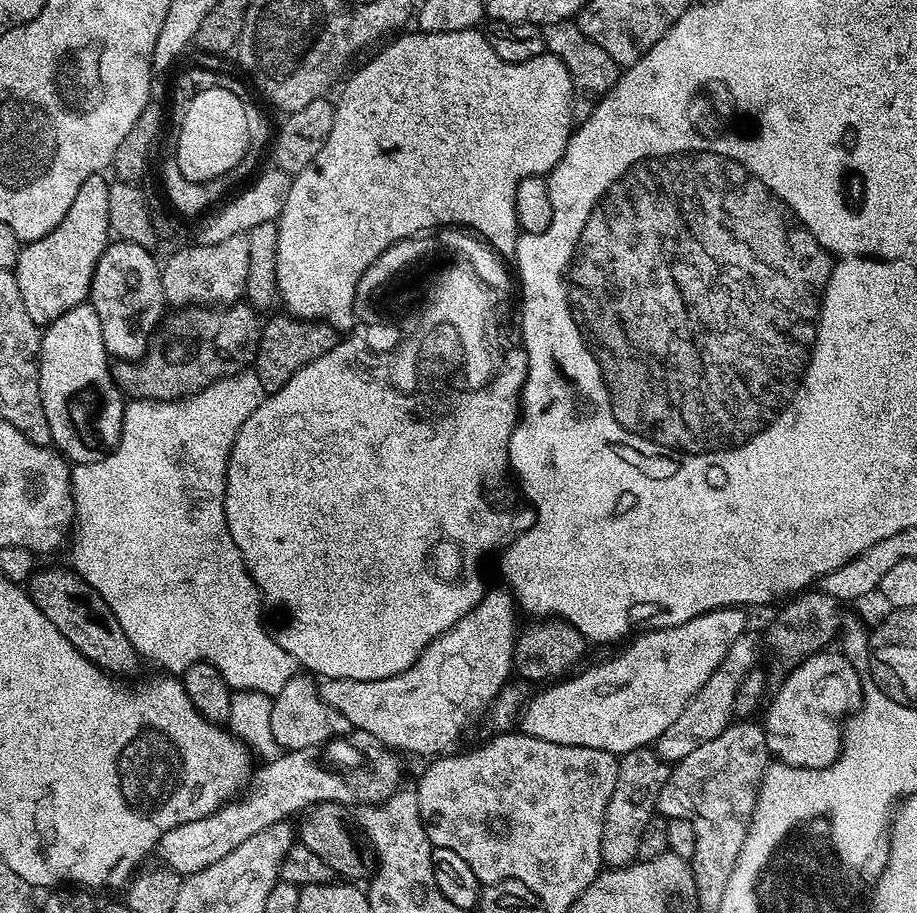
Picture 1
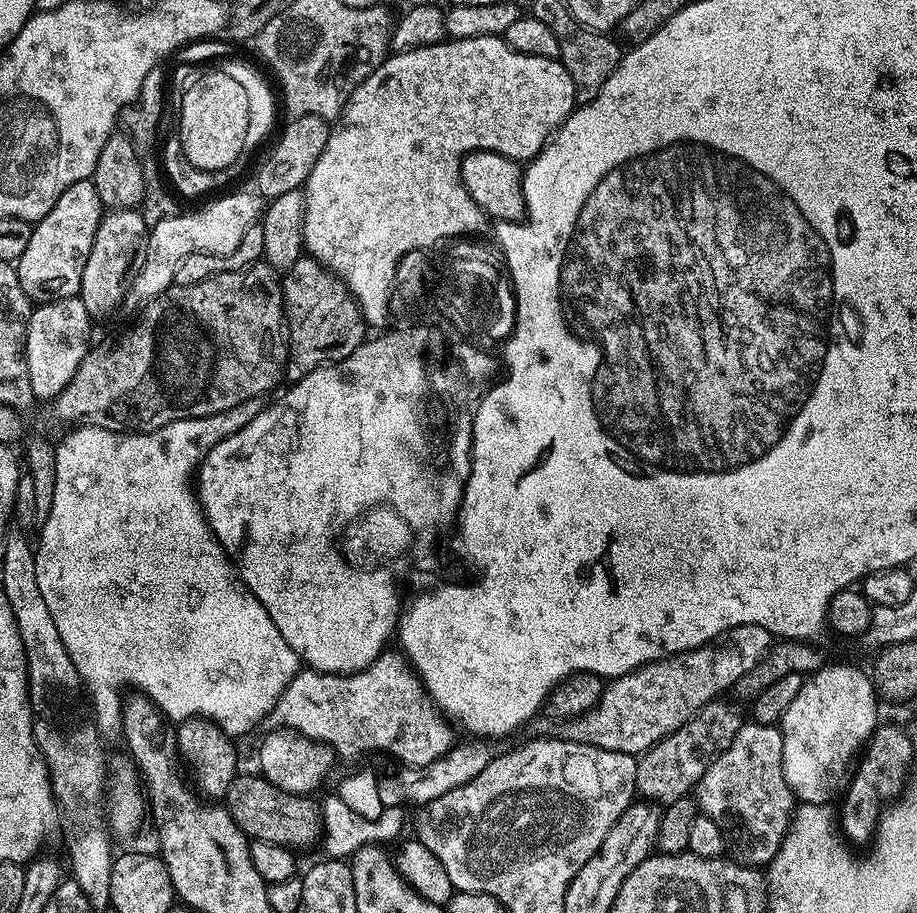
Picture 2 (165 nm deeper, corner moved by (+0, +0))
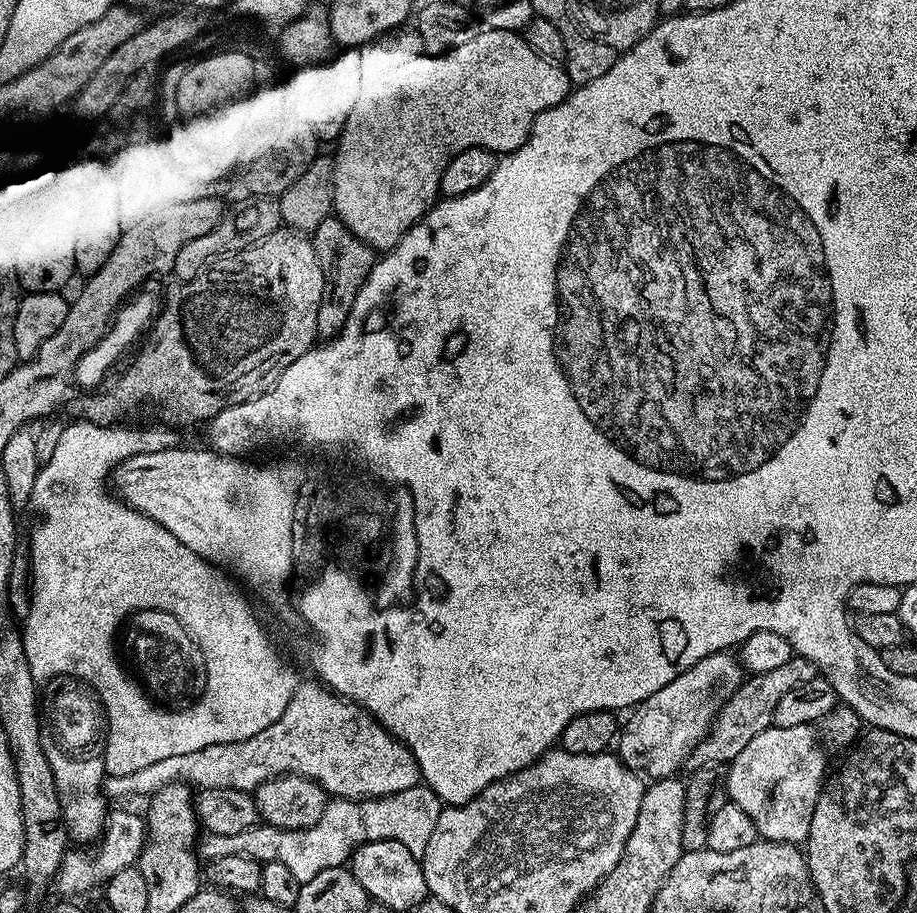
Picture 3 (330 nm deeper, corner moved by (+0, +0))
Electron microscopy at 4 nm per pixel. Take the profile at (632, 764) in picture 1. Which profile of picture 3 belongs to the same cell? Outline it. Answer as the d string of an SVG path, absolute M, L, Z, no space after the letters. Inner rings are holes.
M793 655L790 662L778 666L778 670L766 670L749 675L739 690L720 707L708 731L696 741L690 752L691 767L698 769L731 764L734 758L738 758L738 754L742 754L743 748L751 740L762 734L762 730L772 727L774 709L778 706L779 700L789 690L794 690L794 686L810 682L817 675L816 665L798 655Z

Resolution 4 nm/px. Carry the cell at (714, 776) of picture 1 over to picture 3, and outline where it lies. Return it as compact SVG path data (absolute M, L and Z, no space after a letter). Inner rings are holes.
M806 724L802 726L790 726L789 728L767 728L766 730L762 730L762 734L758 734L758 738L754 738L743 748L742 754L738 754L738 758L734 758L731 764L727 765L726 787L728 789L728 800L742 810L746 810L746 814L754 822L757 833L765 840L800 846L808 839L808 835L810 834L810 818L814 818L814 806L820 797L821 788L826 783L826 775L824 776L824 752L820 749L821 741L818 739L818 736L818 741L816 741L816 736L812 731L813 729Z

